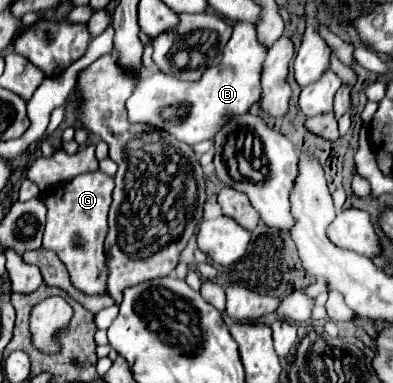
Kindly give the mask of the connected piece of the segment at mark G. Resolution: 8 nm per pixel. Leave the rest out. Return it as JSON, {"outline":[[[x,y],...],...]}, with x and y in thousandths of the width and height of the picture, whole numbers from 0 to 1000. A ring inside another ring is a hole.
{"outline":[[[219,449],[163,486],[132,496],[112,533],[122,543],[117,559],[117,606],[112,606],[112,648],[148,663],[148,674],[168,689],[178,710],[183,742],[214,742],[214,757],[244,757],[234,768],[260,768],[270,757],[270,658],[265,621],[275,606],[275,543],[285,527],[290,470],[265,449]]]}

